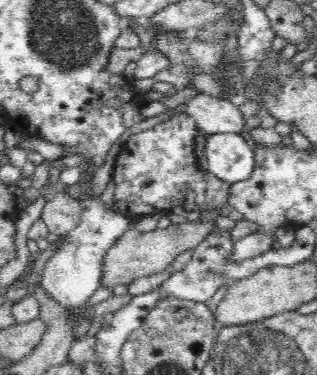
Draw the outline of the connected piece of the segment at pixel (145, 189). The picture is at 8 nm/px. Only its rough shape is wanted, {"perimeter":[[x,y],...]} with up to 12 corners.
{"perimeter":[[181,108],[116,156],[124,217],[218,212],[230,183],[203,172]]}

